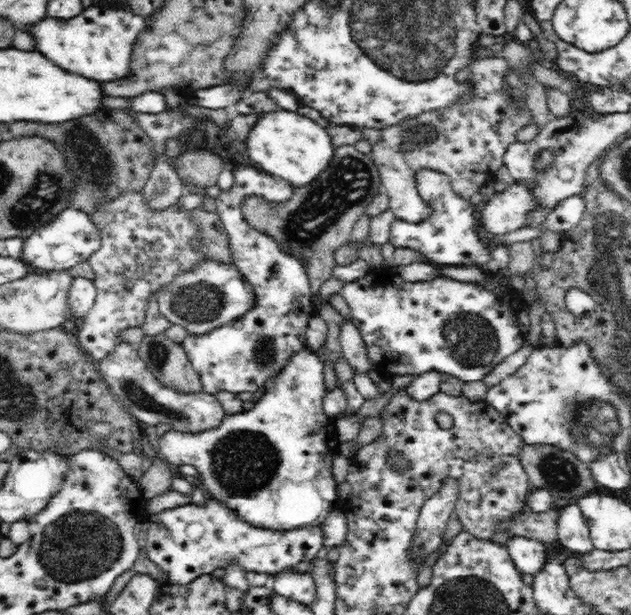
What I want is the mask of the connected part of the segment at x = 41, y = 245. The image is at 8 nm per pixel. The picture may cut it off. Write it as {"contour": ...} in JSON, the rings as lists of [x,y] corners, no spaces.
{"contour":[[[69,208],[68,211],[60,213],[51,222],[34,230],[33,233],[24,240],[24,251],[21,258],[25,263],[30,263],[32,267],[44,269],[44,273],[52,270],[67,270],[74,267],[76,263],[90,260],[93,253],[101,248],[101,231],[93,224],[83,211],[76,208]]]}

